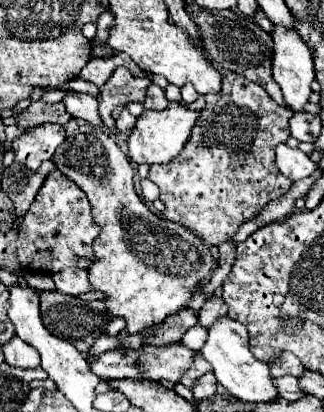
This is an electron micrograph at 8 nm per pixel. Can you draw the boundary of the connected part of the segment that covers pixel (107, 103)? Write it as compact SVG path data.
M118 67L114 75L100 87L98 93L98 110L103 123L115 131L115 120L111 113L114 107L124 107L128 103L143 102L146 98L146 87L150 85L150 79L136 79L132 73L128 73L126 67Z

